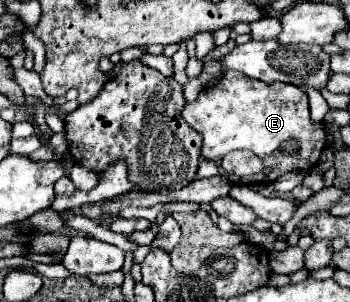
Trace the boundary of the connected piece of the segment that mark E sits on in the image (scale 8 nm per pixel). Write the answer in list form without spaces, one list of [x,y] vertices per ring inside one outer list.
[[[229,70],[215,84],[205,86],[197,100],[183,108],[181,116],[203,136],[201,156],[213,160],[219,166],[219,172],[233,184],[237,182],[237,176],[231,176],[221,168],[221,158],[231,150],[255,152],[267,170],[251,178],[251,182],[267,184],[291,170],[311,170],[325,148],[325,128],[311,122],[307,94],[303,90],[285,82],[265,84],[237,70]]]

